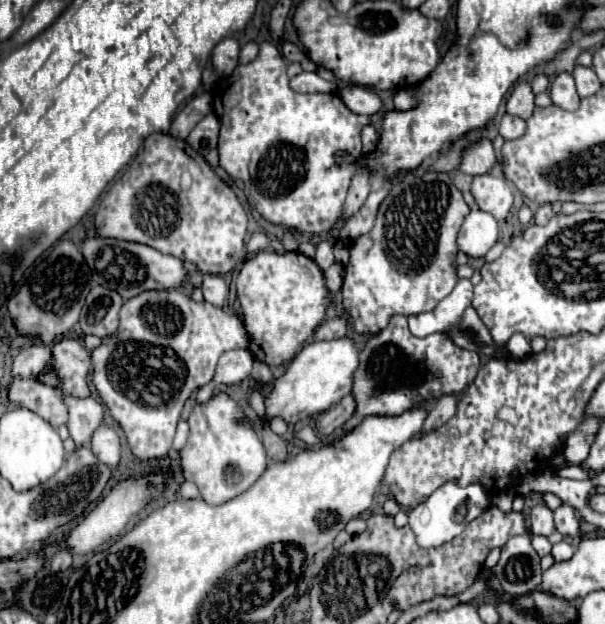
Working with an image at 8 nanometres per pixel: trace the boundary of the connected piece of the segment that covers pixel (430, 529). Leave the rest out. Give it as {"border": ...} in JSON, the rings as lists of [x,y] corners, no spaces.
{"border":[[[451,480],[437,488],[425,502],[421,502],[417,508],[409,512],[409,526],[417,536],[419,546],[431,548],[431,546],[441,546],[455,536],[459,536],[469,522],[473,522],[483,510],[489,506],[489,496],[481,484],[469,484],[469,486],[459,486],[457,480]]]}

